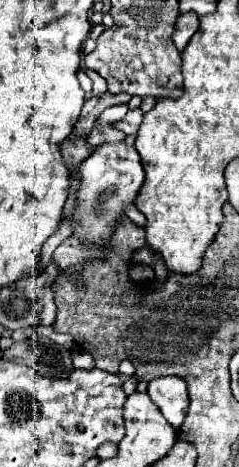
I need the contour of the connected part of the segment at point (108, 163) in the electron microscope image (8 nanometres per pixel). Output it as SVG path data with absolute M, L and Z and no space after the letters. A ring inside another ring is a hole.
M125 142L101 144L87 160L83 160L83 164L79 164L79 170L81 186L75 202L73 234L87 244L105 244L111 238L115 224L125 216L123 206L135 202L143 184L145 172L141 166L139 152L135 150L135 146L127 146Z

